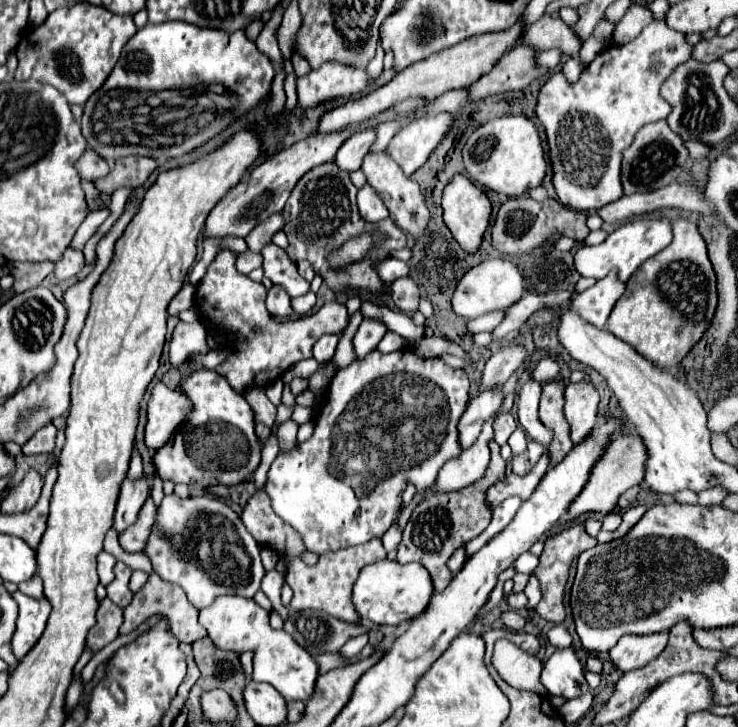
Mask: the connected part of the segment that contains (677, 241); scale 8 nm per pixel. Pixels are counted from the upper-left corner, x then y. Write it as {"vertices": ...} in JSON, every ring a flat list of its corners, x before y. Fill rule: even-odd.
{"vertices":[[675,219,671,223,671,245,655,257,649,257,631,275,623,297,615,303,607,321,609,333,663,369,671,369,681,363,681,359,699,343,717,309,717,279,707,257,705,239,689,219]]}

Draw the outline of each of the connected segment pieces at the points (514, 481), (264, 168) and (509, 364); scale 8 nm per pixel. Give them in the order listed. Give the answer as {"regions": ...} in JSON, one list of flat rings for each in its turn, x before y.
{"regions":[[[543,455,543,457,539,459,539,463,537,463,527,475,523,475,523,477,521,477,521,475,515,475,515,473,507,475,503,481,495,483,495,485,487,491,487,505,493,509,493,507,497,507,501,501,505,501,505,499,511,497,511,495,517,495,517,497,521,497,523,501,529,499,531,493,535,491,535,487,539,485,541,477,545,475,547,467,549,467,549,459,547,459,547,455]],[[407,99,395,107,391,107,389,111,377,115,375,119,369,119,365,123,359,125,351,125,339,133,329,133,329,135,309,135,303,141,293,143,289,149,283,149,279,153,275,153,271,159,267,159,265,163,257,165,249,175,245,175,235,187,229,189,229,193,225,197,219,199,219,203,211,209,205,227,201,231,203,239,221,239,221,237,247,237,247,233,263,223,265,219,269,219,273,213,279,213,283,209,283,205,287,203,287,197,291,193,291,189,295,187,295,183,303,177,303,173,307,173,307,169,313,169,315,165,327,163,335,157,335,153,339,151,339,145,351,137,355,131,363,131,369,127,377,127,381,121,389,121,393,117,405,115,409,111,413,111,419,103,423,103,423,99]],[[503,347,497,351,485,365,483,377,481,377,481,391,489,391,495,387,501,387,517,367,523,365,525,351,523,347]]]}

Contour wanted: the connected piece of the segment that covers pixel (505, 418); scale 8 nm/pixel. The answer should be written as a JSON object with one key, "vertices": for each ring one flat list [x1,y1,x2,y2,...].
{"vertices":[[501,413,501,415,493,421,495,441,497,441,499,445,503,445,503,443,509,439,509,435,515,431,515,427,517,427,517,423,515,423,513,413]]}

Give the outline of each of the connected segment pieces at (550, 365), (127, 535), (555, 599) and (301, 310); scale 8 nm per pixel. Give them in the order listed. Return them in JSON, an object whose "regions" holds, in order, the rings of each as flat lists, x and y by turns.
{"regions":[[[545,355,545,357,541,357,541,359,537,361,537,365,533,367,531,379,533,379,533,381,539,381,539,383,549,383,549,381,555,381,555,379,559,377,559,371,561,371,559,363,557,363,553,357]],[[149,497,143,503,143,509,139,511,137,521,119,533,119,543,125,551,129,551,129,553,143,551,143,545,147,543,147,533,151,531,151,525,155,523,155,509,157,507,155,507,153,499]],[[573,525,569,529,563,529,561,533,549,537,545,541,545,549,541,553,541,563,539,567,535,569,535,577,539,579,541,583,541,601,537,605,537,613,547,619,547,621,563,621,565,619,565,607,563,607,563,593,565,593,565,583,567,583,567,577,569,577,569,567,573,563,573,559,583,553,585,549,591,549,597,545,597,539,589,537,583,529,583,525]],[[309,291,309,293,301,295,301,297,291,299,291,307,293,307,293,311,295,311,297,315,309,313,309,311,313,309,313,305,315,305,315,293,313,293,313,291]]]}

